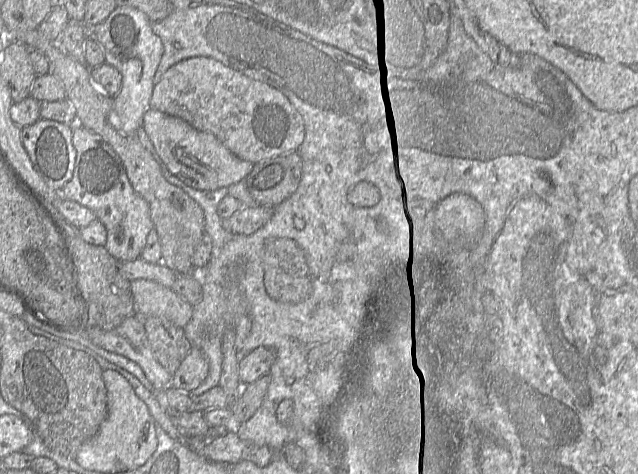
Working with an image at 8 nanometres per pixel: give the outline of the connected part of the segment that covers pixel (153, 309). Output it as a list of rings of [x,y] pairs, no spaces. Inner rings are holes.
[[[147,279],[131,282],[135,315],[142,319],[160,316],[184,328],[192,317],[193,306],[170,288]]]

